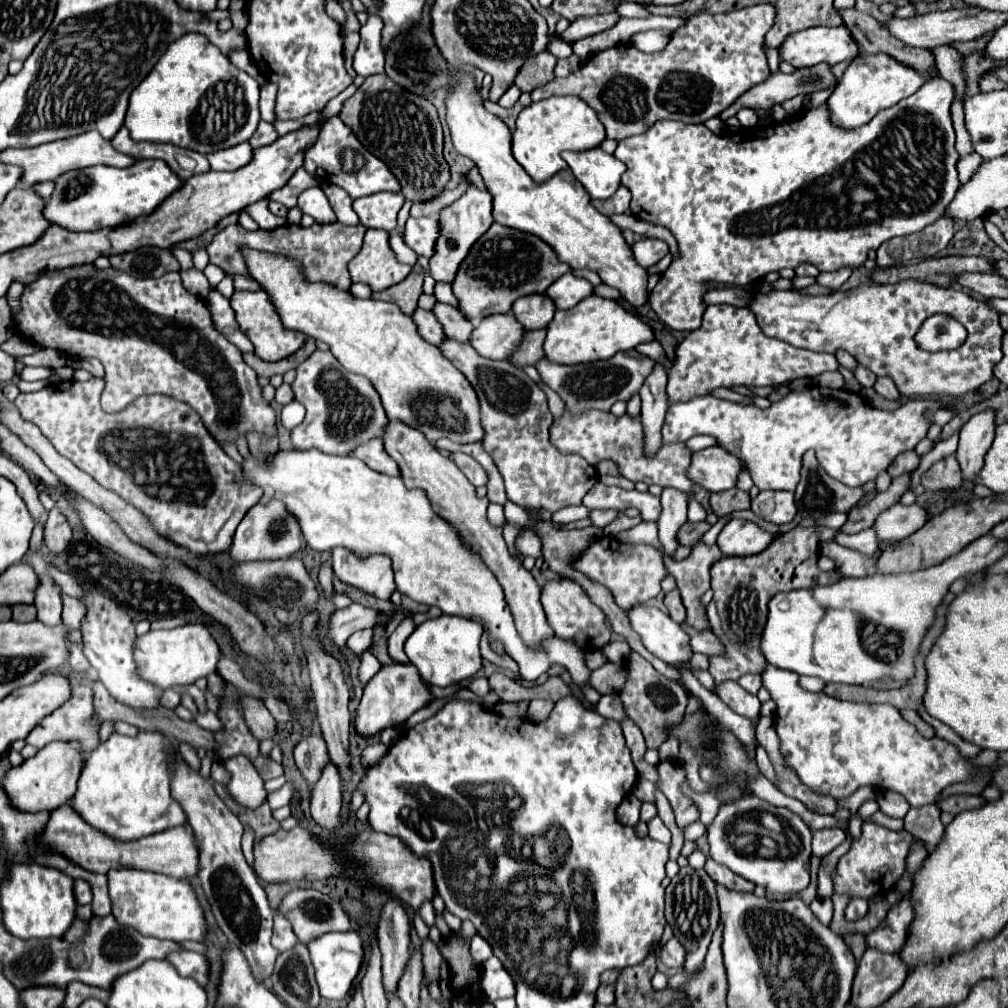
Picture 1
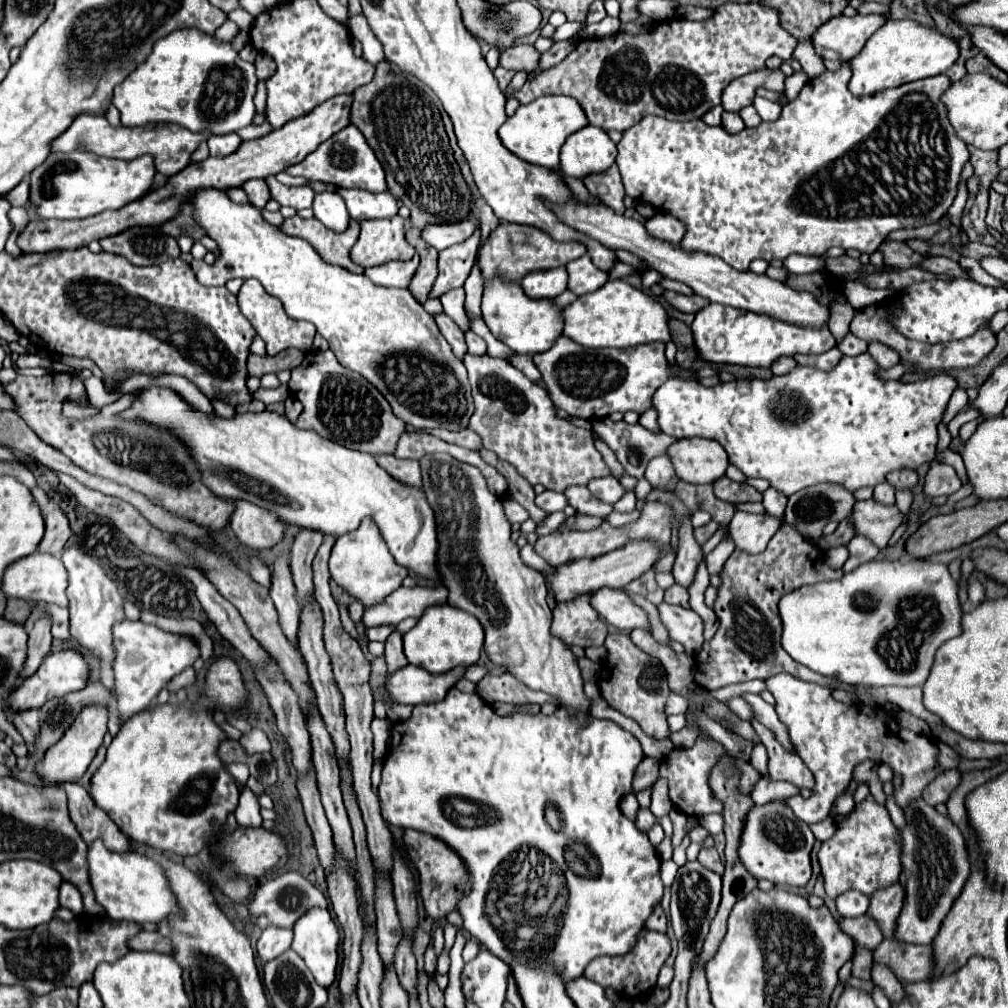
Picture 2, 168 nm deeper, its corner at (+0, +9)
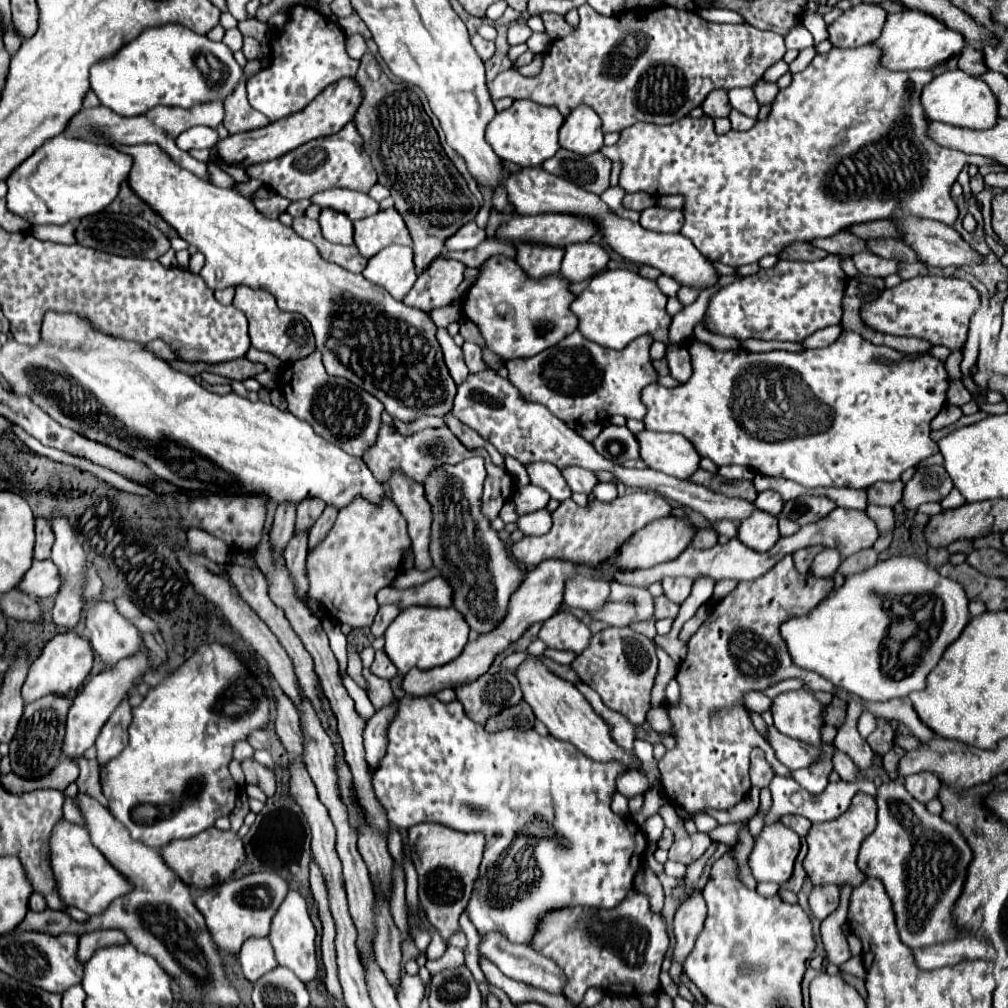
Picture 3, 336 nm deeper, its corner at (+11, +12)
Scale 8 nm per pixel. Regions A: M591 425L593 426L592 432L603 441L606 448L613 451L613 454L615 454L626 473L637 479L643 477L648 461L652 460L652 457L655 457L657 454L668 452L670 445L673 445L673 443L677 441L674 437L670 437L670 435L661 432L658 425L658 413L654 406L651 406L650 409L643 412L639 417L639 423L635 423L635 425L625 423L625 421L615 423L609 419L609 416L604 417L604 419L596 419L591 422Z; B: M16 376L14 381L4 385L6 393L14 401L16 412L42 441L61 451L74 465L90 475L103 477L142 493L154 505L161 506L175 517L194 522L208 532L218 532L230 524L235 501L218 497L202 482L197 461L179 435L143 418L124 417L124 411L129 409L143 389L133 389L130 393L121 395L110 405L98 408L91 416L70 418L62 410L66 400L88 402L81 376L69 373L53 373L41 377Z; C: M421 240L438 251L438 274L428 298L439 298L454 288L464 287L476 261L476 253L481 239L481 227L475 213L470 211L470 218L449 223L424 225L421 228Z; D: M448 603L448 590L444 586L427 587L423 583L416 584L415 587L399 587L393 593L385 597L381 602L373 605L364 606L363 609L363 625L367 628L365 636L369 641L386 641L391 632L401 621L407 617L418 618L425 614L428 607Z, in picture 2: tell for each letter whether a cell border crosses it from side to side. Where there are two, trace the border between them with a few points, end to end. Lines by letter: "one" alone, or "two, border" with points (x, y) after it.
A: two, border (639, 424), (642, 424), (649, 430), (660, 432)
B: one
C: two, border (470, 217), (475, 225), (472, 233), (465, 240), (441, 249), (438, 252)
D: two, border (394, 627), (391, 625), (378, 625), (367, 628)

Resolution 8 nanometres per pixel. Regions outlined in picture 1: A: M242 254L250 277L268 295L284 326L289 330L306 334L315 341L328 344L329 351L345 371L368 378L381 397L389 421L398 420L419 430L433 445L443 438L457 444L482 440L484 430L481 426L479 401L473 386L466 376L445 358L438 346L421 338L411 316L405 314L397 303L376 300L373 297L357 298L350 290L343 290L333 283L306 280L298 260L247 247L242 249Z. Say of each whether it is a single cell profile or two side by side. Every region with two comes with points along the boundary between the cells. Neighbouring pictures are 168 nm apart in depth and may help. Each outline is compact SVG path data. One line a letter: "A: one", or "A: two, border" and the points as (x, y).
A: one

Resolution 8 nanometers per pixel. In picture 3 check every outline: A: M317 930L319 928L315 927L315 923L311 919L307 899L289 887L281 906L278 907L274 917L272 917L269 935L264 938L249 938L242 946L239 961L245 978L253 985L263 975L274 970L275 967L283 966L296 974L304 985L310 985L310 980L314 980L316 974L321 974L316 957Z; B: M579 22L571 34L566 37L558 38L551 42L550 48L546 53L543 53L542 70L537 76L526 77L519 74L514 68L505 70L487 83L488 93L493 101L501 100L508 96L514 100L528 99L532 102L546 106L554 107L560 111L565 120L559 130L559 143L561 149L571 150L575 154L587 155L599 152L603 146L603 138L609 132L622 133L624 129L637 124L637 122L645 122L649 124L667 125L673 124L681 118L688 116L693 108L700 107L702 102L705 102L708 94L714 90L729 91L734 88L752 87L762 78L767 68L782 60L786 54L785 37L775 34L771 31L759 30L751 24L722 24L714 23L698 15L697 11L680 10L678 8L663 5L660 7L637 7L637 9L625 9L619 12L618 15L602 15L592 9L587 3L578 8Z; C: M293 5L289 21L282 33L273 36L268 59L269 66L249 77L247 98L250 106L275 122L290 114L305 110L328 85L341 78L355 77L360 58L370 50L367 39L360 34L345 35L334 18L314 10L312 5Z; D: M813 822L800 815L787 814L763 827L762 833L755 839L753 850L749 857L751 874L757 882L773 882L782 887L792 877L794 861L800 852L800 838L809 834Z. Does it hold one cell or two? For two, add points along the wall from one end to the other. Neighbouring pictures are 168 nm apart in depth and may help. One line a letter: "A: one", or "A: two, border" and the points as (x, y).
A: two, border (267, 936), (271, 943), (275, 960), (279, 965)
B: two, border (565, 117), (578, 104), (586, 103), (600, 118), (601, 129), (604, 134)
C: two, border (346, 35), (343, 43), (345, 50), (351, 57), (359, 61)
D: two, border (777, 821), (793, 829), (800, 837)

